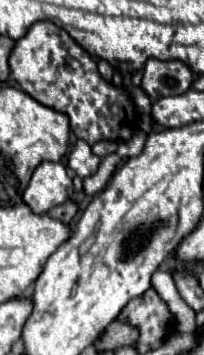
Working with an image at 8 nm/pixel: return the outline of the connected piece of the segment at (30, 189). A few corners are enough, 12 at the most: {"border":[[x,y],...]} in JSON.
{"border":[[43,161],[23,193],[33,213],[69,201],[73,181]]}

